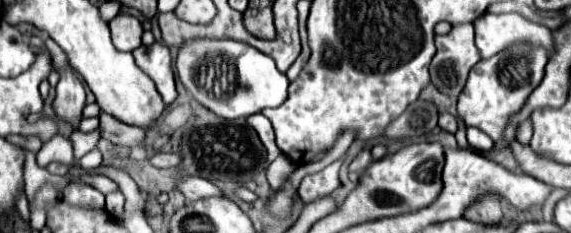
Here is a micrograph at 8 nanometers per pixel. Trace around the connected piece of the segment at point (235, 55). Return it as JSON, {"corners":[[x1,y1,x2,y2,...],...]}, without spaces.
{"corners":[[196,39,180,47,176,69,192,97,224,119,250,117,266,107,278,107,288,97,288,77,258,49,232,39]]}

